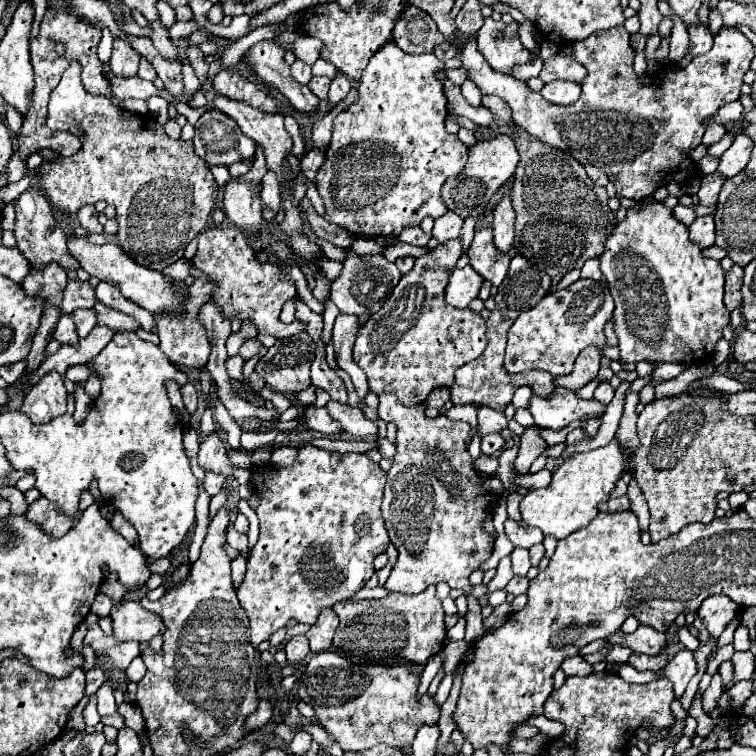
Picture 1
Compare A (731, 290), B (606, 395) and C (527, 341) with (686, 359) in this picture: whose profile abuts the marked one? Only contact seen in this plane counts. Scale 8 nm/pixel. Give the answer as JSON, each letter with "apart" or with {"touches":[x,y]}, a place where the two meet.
{"A":{"touches":[723,294]},"B":"apart","C":{"touches":[611,296]}}

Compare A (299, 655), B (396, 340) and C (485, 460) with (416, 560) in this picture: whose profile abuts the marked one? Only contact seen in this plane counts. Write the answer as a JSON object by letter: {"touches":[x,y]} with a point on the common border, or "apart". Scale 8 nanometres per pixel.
{"A":"apart","B":{"touches":[400,401]},"C":{"touches":[479,470]}}

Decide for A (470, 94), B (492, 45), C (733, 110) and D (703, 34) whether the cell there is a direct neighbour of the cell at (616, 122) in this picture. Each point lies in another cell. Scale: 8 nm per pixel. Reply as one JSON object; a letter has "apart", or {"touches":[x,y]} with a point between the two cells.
{"A":{"touches":[476,86]},"B":{"touches":[488,61]},"C":{"touches":[716,111]},"D":{"touches":[708,50]}}

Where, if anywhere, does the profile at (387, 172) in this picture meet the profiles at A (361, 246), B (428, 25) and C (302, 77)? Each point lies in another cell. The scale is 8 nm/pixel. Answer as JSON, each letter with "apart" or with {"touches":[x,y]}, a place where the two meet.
{"A":{"touches":[370,238]},"B":{"touches":[409,53]},"C":"apart"}

